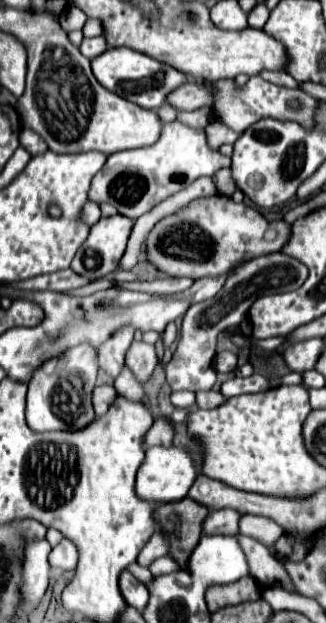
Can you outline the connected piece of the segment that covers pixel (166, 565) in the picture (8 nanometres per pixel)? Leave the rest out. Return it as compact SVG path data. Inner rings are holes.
M163 556L151 566L153 576L165 576L165 574L171 574L171 572L177 572L177 570L179 570L179 564L171 556Z

